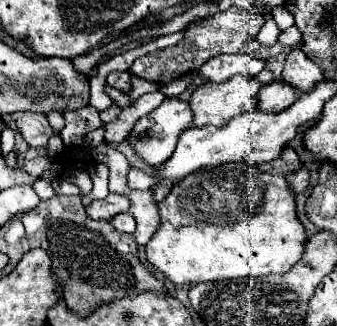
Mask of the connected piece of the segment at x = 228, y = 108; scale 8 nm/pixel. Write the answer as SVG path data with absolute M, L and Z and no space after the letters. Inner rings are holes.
M237 75L225 83L207 83L199 87L189 99L193 112L193 126L202 127L211 124L215 127L223 127L231 117L243 111L255 111L259 103L257 101L259 87L261 87L261 81L257 77L245 77L245 75Z

